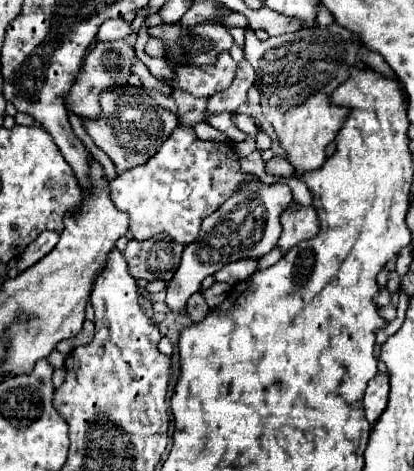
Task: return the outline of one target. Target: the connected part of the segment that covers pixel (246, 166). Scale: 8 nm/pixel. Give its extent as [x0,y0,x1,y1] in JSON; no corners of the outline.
[239,149,278,185]

